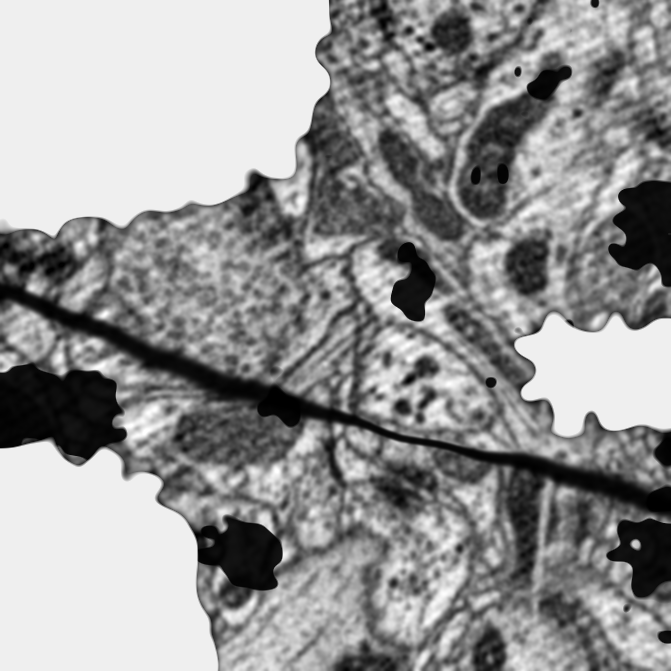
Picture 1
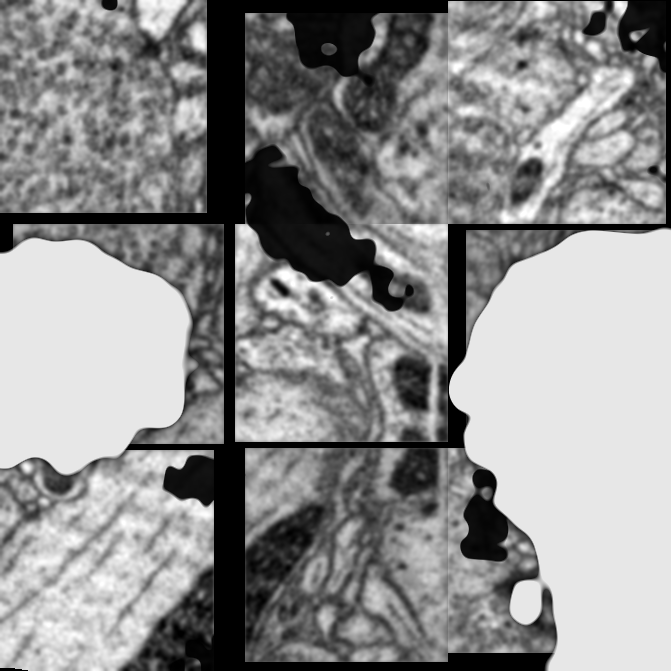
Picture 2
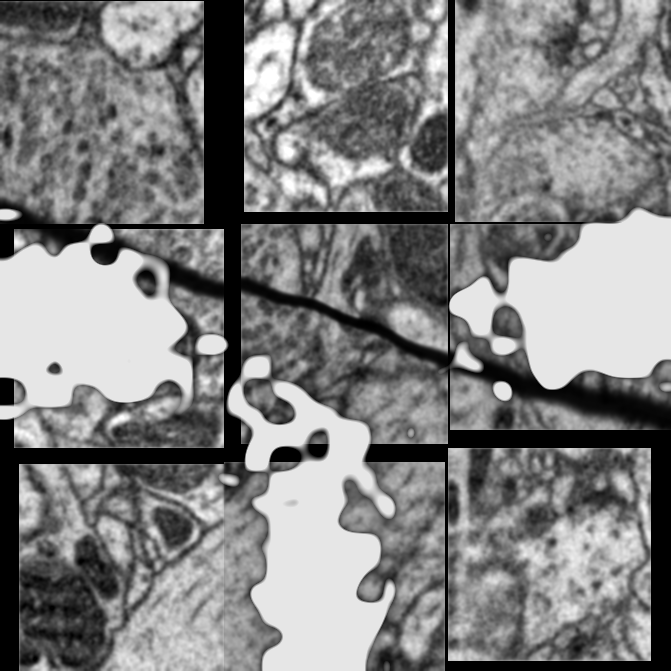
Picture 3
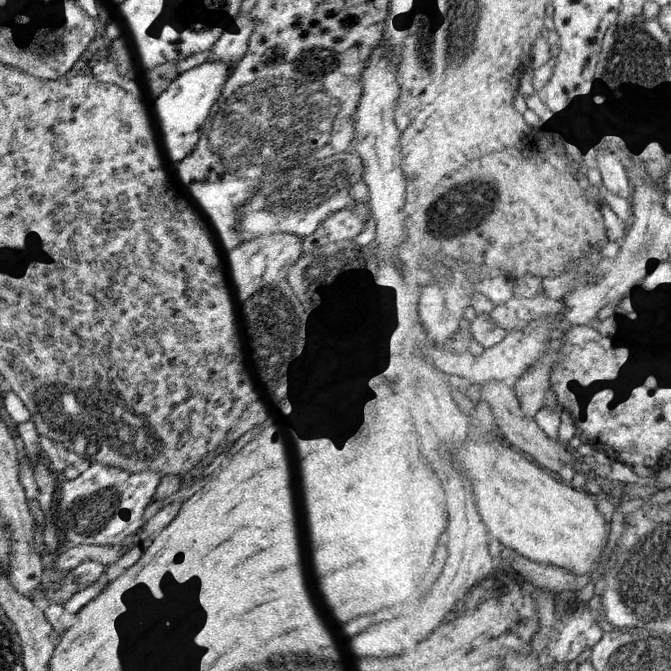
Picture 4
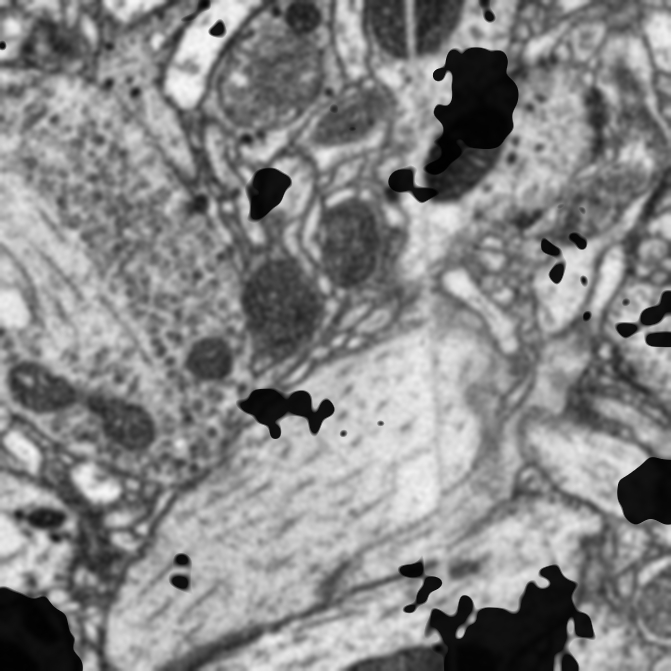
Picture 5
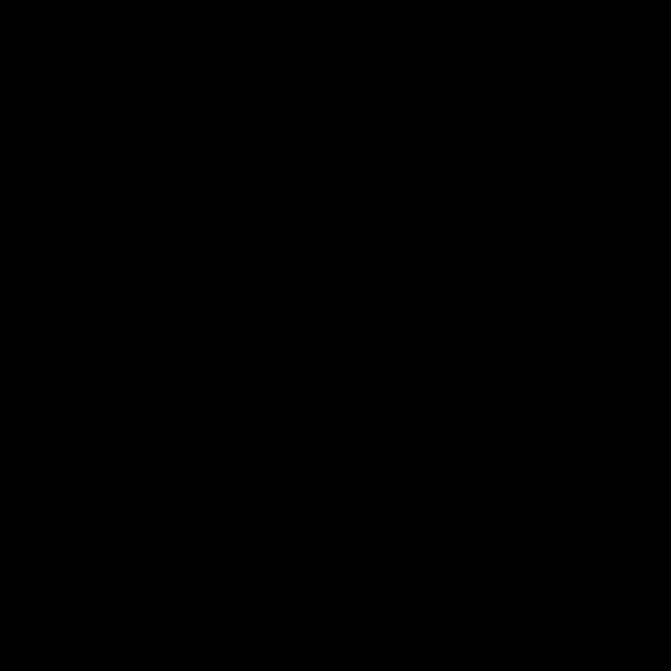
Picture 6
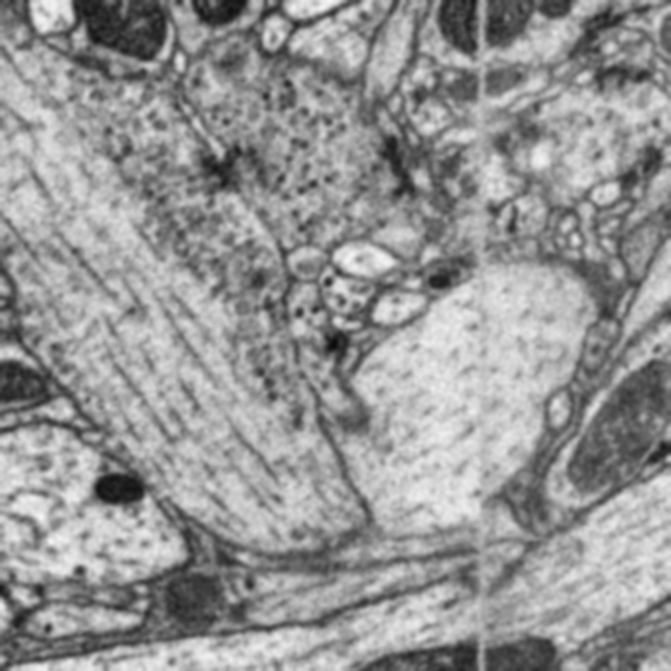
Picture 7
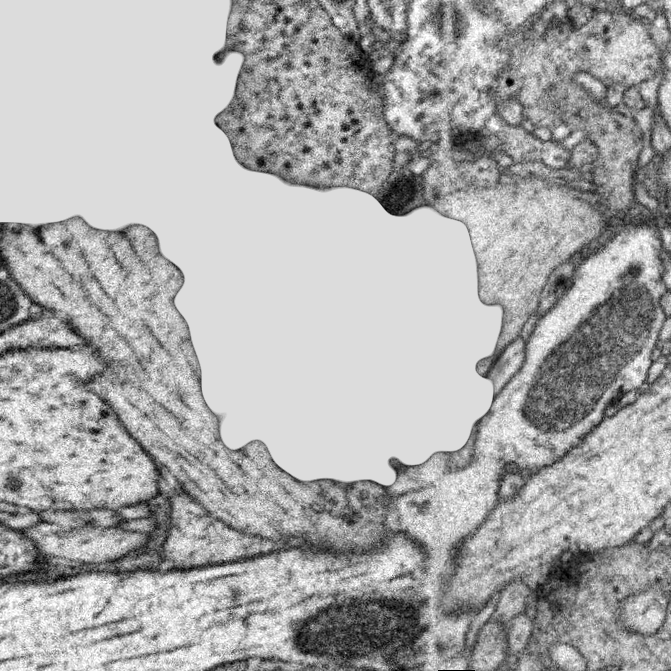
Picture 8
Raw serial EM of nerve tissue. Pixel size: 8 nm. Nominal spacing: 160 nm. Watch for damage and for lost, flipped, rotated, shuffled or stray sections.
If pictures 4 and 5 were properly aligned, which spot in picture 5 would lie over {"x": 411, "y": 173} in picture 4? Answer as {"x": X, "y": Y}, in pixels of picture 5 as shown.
{"x": 404, "y": 132}

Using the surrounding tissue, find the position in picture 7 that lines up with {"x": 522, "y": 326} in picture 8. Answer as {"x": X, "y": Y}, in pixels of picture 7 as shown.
{"x": 563, "y": 394}

